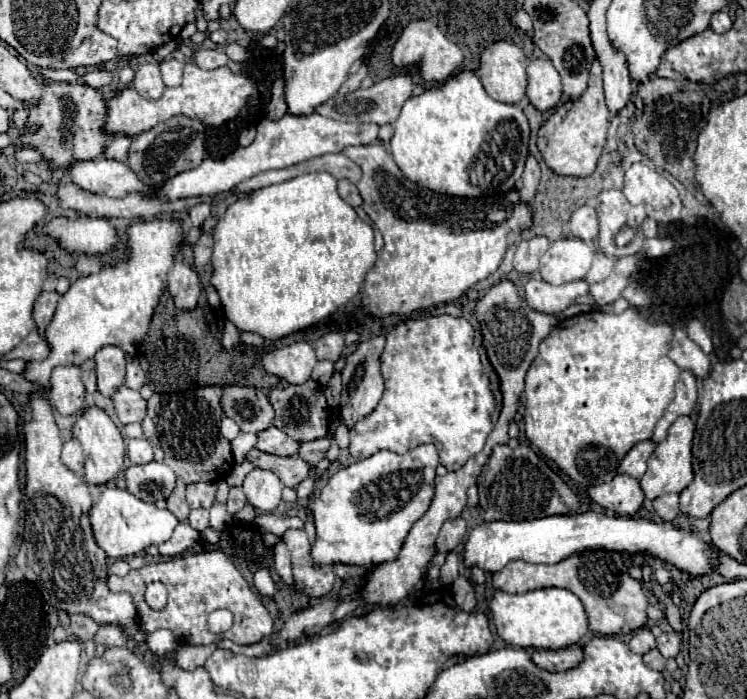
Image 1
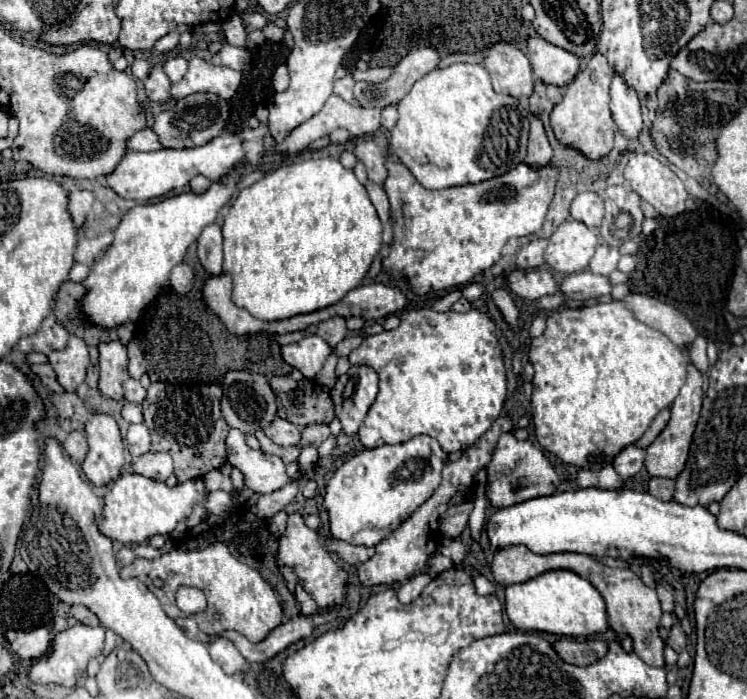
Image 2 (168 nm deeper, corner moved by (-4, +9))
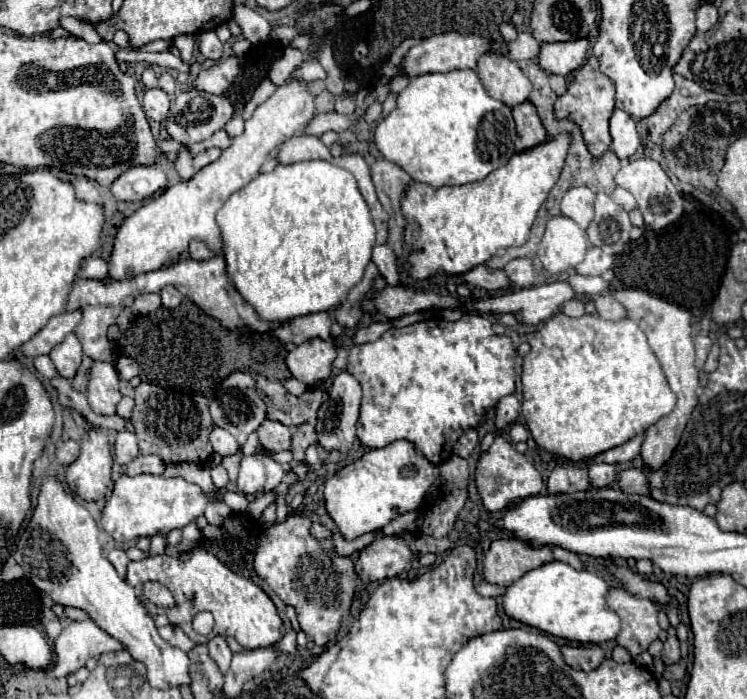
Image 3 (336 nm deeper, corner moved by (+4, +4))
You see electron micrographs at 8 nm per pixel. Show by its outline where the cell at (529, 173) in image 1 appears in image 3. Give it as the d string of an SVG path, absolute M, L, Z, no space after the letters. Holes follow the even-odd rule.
M523 102L513 108L513 120L517 126L517 140L515 140L515 150L527 150L533 148L541 142L547 140L547 132L537 116L537 110L531 102Z

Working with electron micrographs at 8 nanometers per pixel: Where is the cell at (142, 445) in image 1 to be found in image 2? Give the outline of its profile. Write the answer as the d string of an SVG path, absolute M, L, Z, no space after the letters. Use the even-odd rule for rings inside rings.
M143 423L129 427L129 431L127 431L127 445L129 445L129 453L133 457L149 453L151 437L149 437L149 431L147 431L147 427Z

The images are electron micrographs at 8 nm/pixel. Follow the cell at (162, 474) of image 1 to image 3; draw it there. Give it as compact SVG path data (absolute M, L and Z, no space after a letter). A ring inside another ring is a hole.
M141 454L137 456L129 466L127 466L127 474L129 476L137 476L137 474L163 474L165 464L159 456L153 454Z

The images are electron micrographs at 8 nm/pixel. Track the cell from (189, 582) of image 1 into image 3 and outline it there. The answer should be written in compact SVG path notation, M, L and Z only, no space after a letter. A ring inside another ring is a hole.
M195 550L187 562L181 562L179 558L171 556L153 556L153 558L143 558L137 562L129 562L127 566L127 584L135 588L135 594L139 600L145 604L145 608L153 614L167 614L169 622L179 626L193 642L209 642L215 634L223 636L233 636L241 646L249 650L257 648L269 648L281 640L281 618L277 614L277 608L273 600L251 580L233 574L225 564L221 564L213 554L207 550ZM147 580L157 580L163 584L175 598L175 606L171 608L157 608L153 606L145 596L143 596L143 582ZM209 610L215 618L215 634L201 636L193 630L191 620L197 612Z

